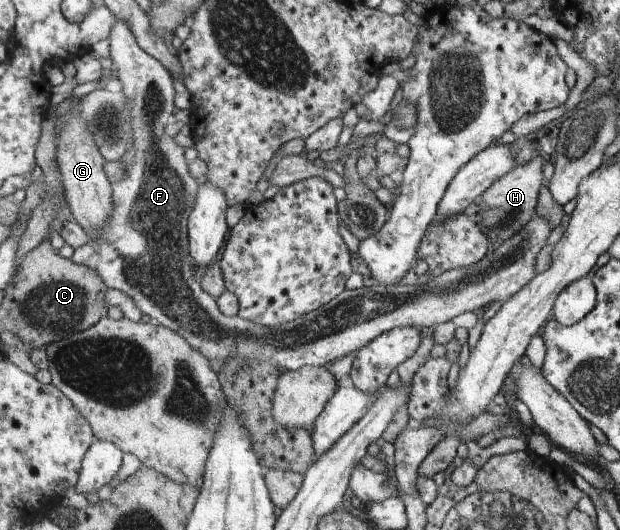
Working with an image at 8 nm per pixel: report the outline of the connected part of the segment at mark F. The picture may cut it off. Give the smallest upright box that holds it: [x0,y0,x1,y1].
[97,21,553,372]

